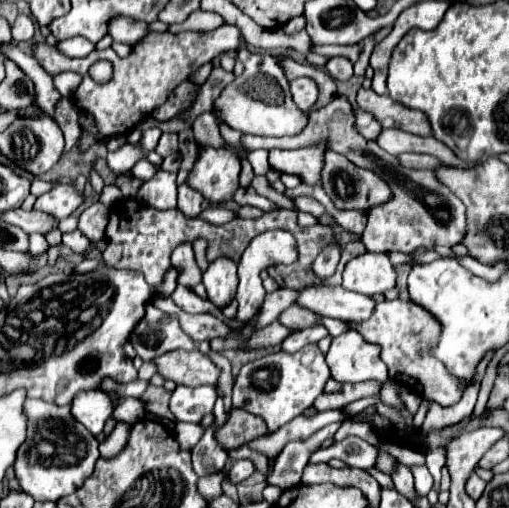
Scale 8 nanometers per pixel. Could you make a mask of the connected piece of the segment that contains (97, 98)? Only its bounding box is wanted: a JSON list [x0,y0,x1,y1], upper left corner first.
[32,24,240,134]

